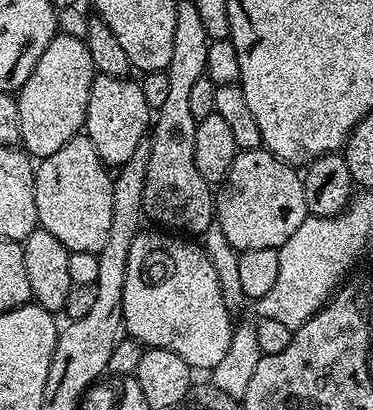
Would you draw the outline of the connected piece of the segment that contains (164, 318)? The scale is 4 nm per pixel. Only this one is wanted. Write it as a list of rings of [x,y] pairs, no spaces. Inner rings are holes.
[[[140,231],[136,239],[132,239],[132,247],[128,247],[128,271],[124,275],[122,304],[125,332],[145,348],[176,351],[176,355],[180,355],[180,359],[184,359],[191,370],[211,371],[227,354],[236,328],[235,322],[230,322],[230,313],[222,298],[222,281],[218,278],[218,269],[200,246],[190,242],[193,240],[166,231],[146,232]]]

